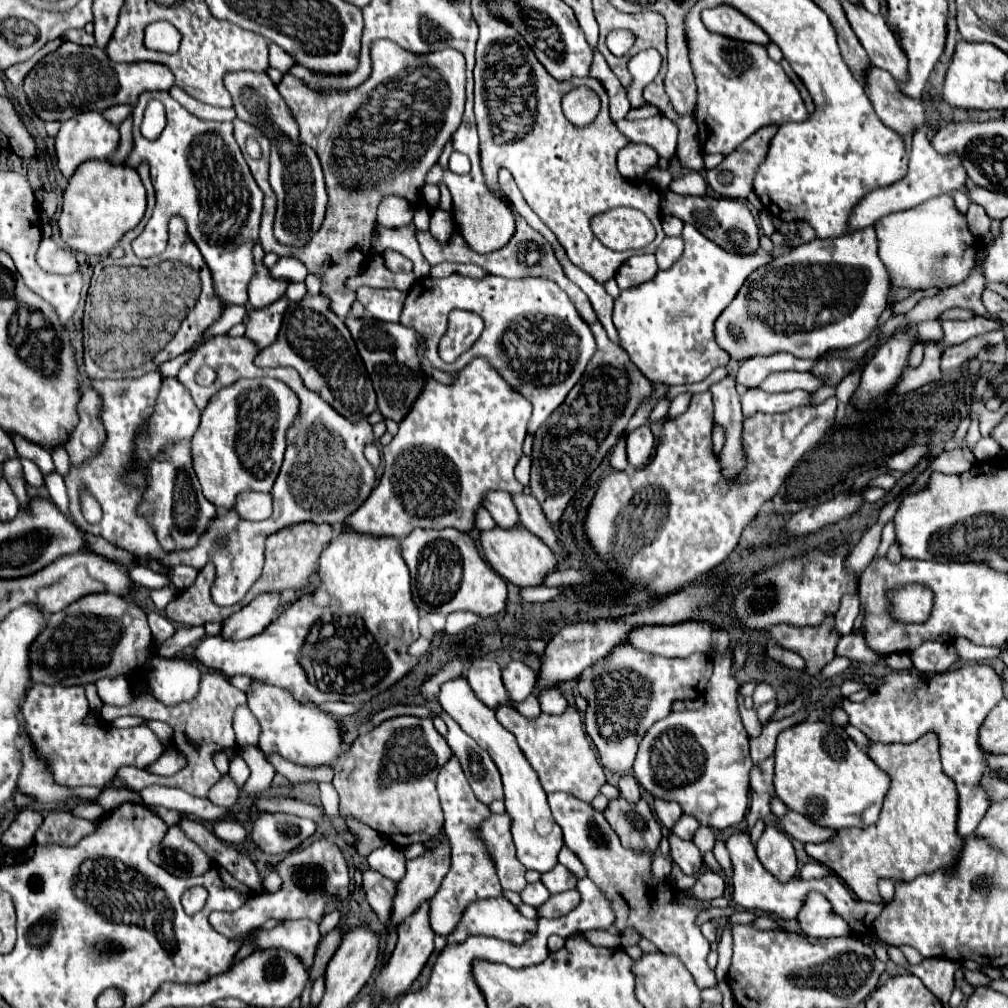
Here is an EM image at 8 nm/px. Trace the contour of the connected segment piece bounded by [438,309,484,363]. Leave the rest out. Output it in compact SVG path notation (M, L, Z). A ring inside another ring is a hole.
M453 310L448 317L448 335L444 335L446 343L440 345L440 357L446 363L452 363L460 353L468 351L474 341L480 337L484 329L484 321L480 315L470 311Z

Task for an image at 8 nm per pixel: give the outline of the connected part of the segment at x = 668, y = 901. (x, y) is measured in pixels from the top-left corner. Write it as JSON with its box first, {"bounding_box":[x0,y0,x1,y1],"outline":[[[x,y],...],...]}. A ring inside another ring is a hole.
{"bounding_box":[548,793,716,989],"outline":[[[566,793],[548,795],[548,803],[552,809],[554,821],[564,831],[564,843],[578,855],[578,859],[588,869],[588,877],[608,895],[612,909],[616,911],[614,927],[624,931],[626,927],[638,929],[638,933],[650,939],[664,955],[678,957],[684,967],[692,973],[700,989],[716,987],[716,975],[706,965],[706,955],[710,953],[710,945],[694,925],[698,911],[684,907],[678,903],[678,893],[670,887],[668,881],[653,879],[651,875],[650,853],[638,854],[628,851],[620,845],[618,835],[612,831],[604,815],[592,811],[590,803],[584,803]]]}

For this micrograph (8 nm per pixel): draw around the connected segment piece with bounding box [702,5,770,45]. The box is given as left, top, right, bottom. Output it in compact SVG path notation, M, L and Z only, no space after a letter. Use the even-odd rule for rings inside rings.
M728 5L704 9L702 21L710 31L732 37L732 39L752 41L752 43L760 43L760 45L766 45L770 41L768 35L764 33L764 29L760 29L756 23L752 23L752 19L748 19L738 9L728 7Z

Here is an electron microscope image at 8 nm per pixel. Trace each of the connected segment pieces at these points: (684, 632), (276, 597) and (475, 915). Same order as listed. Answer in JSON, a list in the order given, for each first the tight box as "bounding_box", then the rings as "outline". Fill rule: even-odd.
[{"bounding_box":[628,621,714,657],"outline":[[[684,621],[676,625],[660,625],[660,627],[640,627],[640,631],[632,631],[632,639],[628,639],[634,647],[656,653],[662,657],[688,657],[694,653],[708,655],[712,649],[714,627],[708,621]]]},{"bounding_box":[222,593,284,639],"outline":[[[262,593],[226,619],[222,635],[228,639],[246,639],[258,635],[272,623],[274,613],[282,607],[284,603],[280,593]]]},{"bounding_box":[448,897,537,943],"outline":[[[506,897],[484,899],[468,905],[462,923],[458,923],[458,929],[448,935],[448,941],[464,941],[468,935],[488,935],[522,943],[536,931],[537,921],[524,917]]]}]

